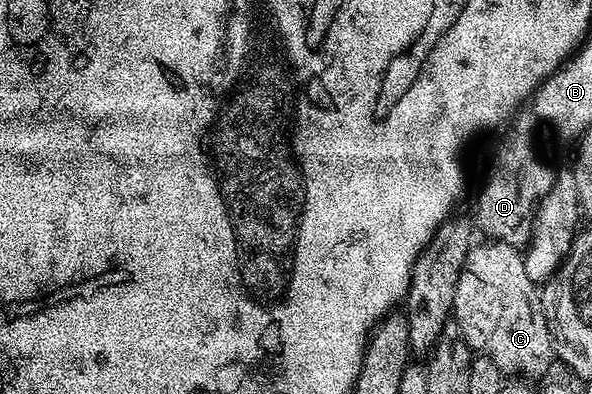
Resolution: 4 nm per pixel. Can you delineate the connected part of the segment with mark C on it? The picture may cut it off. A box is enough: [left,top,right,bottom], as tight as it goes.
[454,241,553,372]

